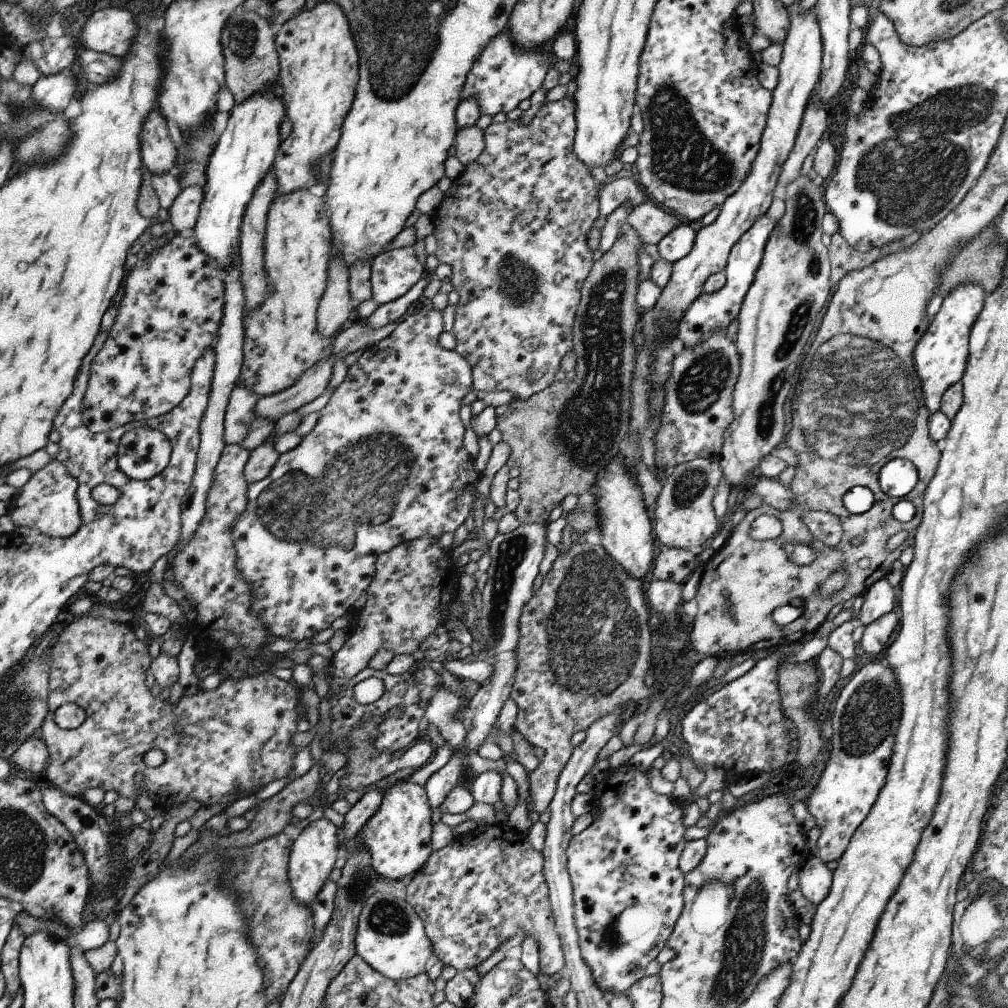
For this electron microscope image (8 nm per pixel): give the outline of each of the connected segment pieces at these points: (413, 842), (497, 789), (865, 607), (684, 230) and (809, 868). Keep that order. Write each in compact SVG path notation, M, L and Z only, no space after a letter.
M398 781L383 794L378 811L361 827L355 837L368 851L372 869L390 880L402 880L425 864L433 849L431 809L426 790L411 781Z
M481 770L472 784L471 794L476 803L490 804L496 813L510 813L501 798L502 786L502 777L497 772Z
M886 577L870 586L862 596L864 602L860 606L861 610L857 620L864 627L875 622L883 615L889 614L896 606L894 588L890 586Z
M681 221L677 228L658 242L660 257L672 264L685 258L692 251L696 234L688 222Z
M816 856L810 858L798 870L799 890L808 903L820 905L826 898L833 882L833 872L827 868L827 864Z

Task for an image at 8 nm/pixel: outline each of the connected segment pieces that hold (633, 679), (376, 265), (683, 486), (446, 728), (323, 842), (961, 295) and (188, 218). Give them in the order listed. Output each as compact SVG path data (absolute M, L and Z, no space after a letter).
M575 542L571 550L564 557L558 557L553 563L553 568L544 577L544 583L540 586L540 590L535 593L531 599L523 605L519 619L519 643L517 644L518 662L515 675L514 685L511 687L510 697L517 705L517 718L515 721L515 729L524 736L528 743L534 747L541 747L546 751L540 765L531 771L530 780L530 797L532 798L532 811L542 815L553 800L557 781L560 774L565 770L568 760L573 754L574 748L570 745L570 740L574 734L579 731L586 731L595 721L602 716L614 711L622 704L628 704L631 701L638 701L648 698L652 692L650 688L644 684L644 676L648 672L650 665L650 649L651 649L651 630L648 624L649 605L644 592L641 588L642 581L636 581L631 578L622 566L619 566L607 553L601 545L590 545L588 543L579 544Z
M413 247L396 248L377 255L371 262L373 298L380 305L407 294L426 274Z
M696 458L668 472L652 516L657 544L683 549L696 556L702 552L704 542L716 536L719 530L720 522L714 513L712 500L722 474L718 460L708 458Z
M441 678L441 686L437 694L434 694L425 709L424 721L437 726L442 737L452 744L456 752L464 745L467 728L464 728L460 719L455 718L461 706L461 700L454 693L449 692L443 686L443 682L444 680Z
M314 817L310 825L302 830L302 834L294 835L293 847L289 855L288 878L296 903L311 906L318 892L322 890L322 886L329 880L338 856L336 836L338 836L336 826L323 817Z
M964 281L933 306L931 324L913 353L916 373L921 379L929 416L940 409L943 393L963 378L969 356L969 335L980 312L984 309L987 296L988 294L978 283Z
M191 185L183 188L181 194L173 201L174 204L169 211L173 231L180 232L195 228L203 199L202 187Z

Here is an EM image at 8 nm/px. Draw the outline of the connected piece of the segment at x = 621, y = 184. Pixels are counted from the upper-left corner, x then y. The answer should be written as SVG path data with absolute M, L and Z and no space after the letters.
M618 178L605 185L599 193L600 209L599 218L594 222L596 228L603 229L608 216L623 203L629 203L632 208L643 204L648 198L645 196L637 180Z

